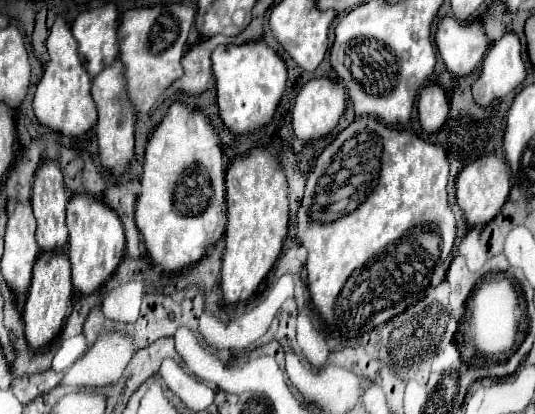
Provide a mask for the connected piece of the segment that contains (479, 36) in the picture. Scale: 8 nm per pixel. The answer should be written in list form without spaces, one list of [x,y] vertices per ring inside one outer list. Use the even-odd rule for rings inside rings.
[[[452,17],[436,19],[434,41],[446,69],[456,77],[472,73],[490,47],[488,35],[478,21],[462,23],[452,21]]]

